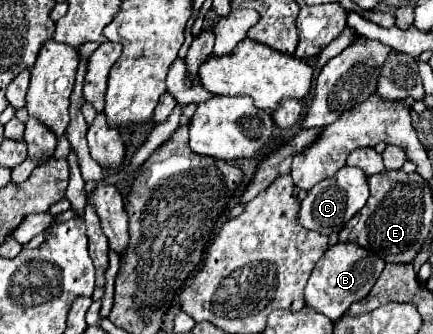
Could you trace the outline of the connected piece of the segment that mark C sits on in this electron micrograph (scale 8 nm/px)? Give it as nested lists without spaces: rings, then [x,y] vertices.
[[[345,166],[335,176],[319,182],[313,190],[307,192],[305,200],[301,200],[301,212],[299,212],[301,226],[327,236],[339,234],[343,226],[365,206],[367,198],[369,198],[369,188],[367,188],[365,172],[361,168]]]

